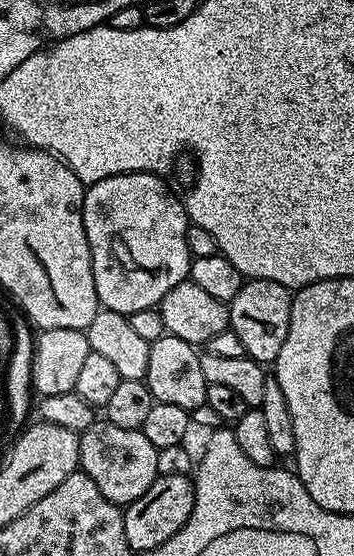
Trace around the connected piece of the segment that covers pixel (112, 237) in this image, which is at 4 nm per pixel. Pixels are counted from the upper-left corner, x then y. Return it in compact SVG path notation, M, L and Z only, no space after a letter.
M132 171L103 177L103 181L88 184L83 201L83 229L91 249L95 293L98 304L106 311L134 315L139 309L157 307L175 285L189 279L191 256L187 249L187 229L190 221L185 205L164 183L160 174L151 171Z

